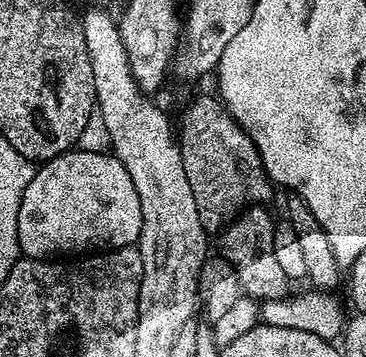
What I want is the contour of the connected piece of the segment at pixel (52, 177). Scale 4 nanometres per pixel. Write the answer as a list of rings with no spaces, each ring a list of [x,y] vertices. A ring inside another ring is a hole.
[[[64,151],[58,157],[41,162],[36,176],[22,193],[22,205],[18,209],[18,241],[21,252],[30,259],[49,257],[80,257],[85,253],[117,251],[119,247],[139,244],[142,233],[142,201],[126,165],[118,157],[103,151]]]

